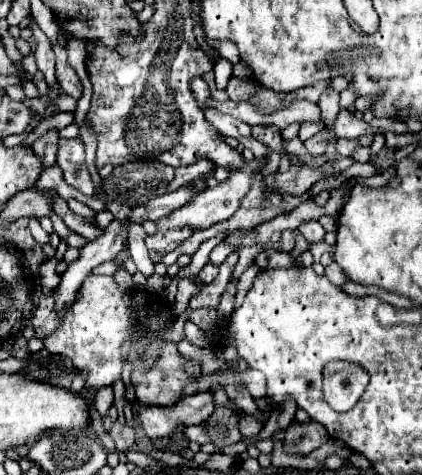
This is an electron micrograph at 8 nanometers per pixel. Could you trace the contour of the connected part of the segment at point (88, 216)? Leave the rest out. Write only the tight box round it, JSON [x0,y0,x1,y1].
[68,199,100,227]

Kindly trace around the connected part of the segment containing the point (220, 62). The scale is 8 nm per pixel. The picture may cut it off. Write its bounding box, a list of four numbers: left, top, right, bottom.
[214,57,233,90]

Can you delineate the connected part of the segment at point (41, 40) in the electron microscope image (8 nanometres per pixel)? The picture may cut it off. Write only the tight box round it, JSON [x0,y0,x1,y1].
[30,23,56,87]

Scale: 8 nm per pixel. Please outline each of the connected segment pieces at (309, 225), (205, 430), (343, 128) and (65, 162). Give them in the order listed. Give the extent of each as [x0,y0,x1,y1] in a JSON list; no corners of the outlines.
[[300,221,324,243],[186,405,242,449],[334,109,376,137],[56,139,94,197]]

